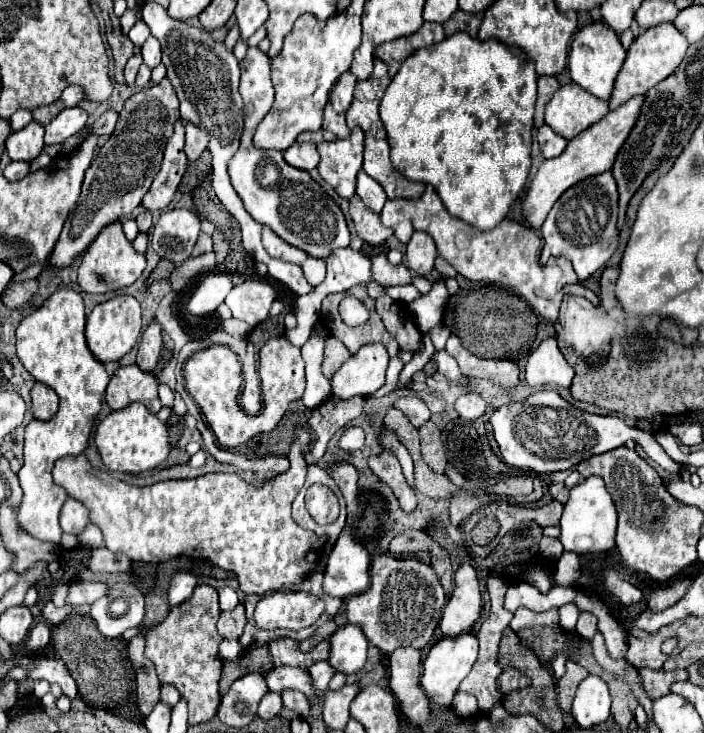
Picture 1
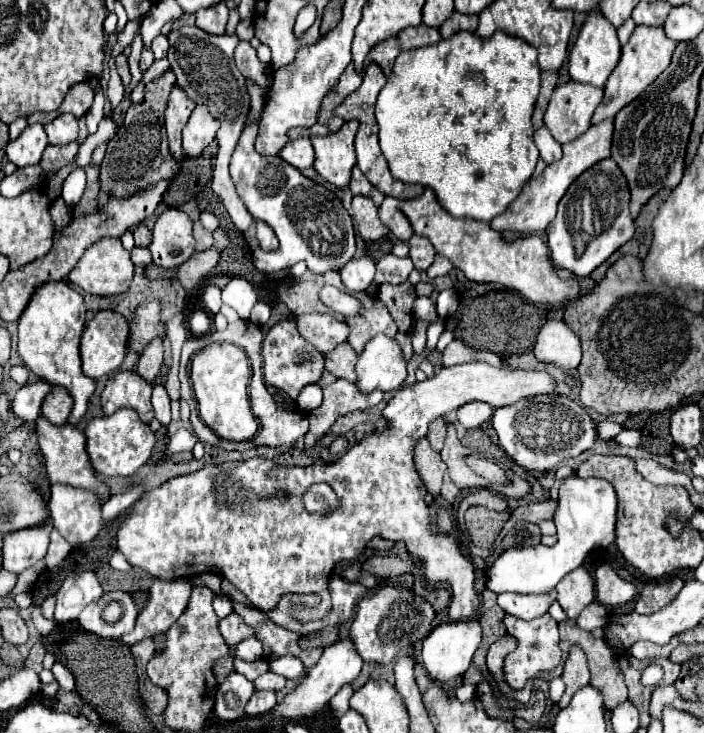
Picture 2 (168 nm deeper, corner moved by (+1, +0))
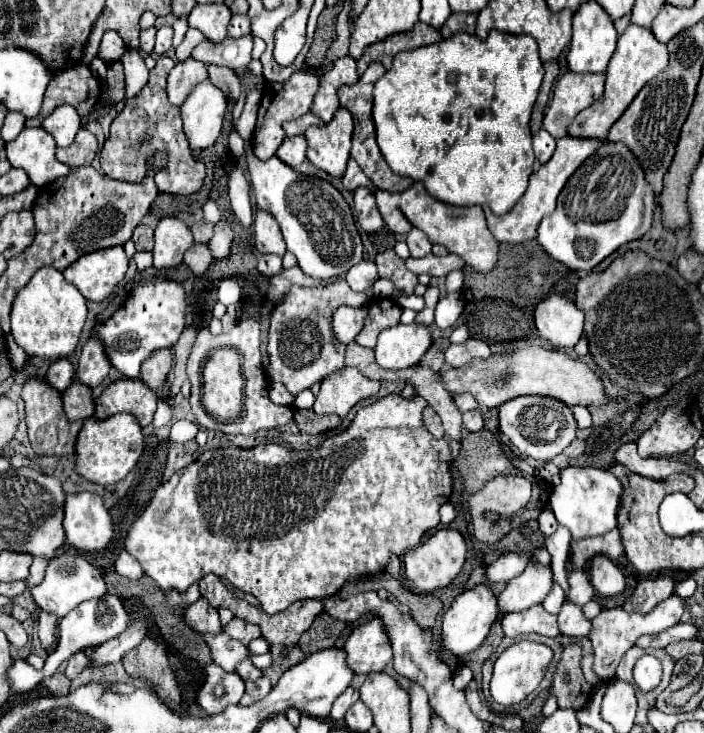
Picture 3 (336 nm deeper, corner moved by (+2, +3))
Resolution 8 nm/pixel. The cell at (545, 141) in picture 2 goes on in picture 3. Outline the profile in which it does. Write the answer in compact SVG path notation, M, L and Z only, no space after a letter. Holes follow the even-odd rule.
M541 128L537 134L533 134L533 150L535 150L535 156L537 156L537 160L539 160L541 164L549 162L551 156L553 156L553 152L555 152L555 138L549 136L549 134Z

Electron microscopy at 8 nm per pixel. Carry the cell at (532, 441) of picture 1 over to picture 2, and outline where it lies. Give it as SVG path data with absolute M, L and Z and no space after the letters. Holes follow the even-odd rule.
M536 395L510 407L500 407L492 417L500 447L506 455L528 471L552 471L560 461L592 449L596 441L594 421L584 407L566 395Z

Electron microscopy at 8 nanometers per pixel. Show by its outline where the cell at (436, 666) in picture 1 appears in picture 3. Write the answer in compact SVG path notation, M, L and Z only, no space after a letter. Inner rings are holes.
M477 586L473 590L465 590L461 596L455 598L453 606L443 614L441 620L441 632L439 632L439 652L449 652L453 656L465 656L469 652L473 652L475 648L481 646L481 642L485 640L491 622L497 620L501 614L499 606L497 606L497 598L493 596L493 590L489 586Z

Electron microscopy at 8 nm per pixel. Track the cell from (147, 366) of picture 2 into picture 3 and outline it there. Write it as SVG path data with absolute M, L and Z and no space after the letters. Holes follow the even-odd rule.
M159 348L157 352L153 352L143 364L141 364L141 380L151 388L151 390L159 390L171 370L171 350L169 348Z

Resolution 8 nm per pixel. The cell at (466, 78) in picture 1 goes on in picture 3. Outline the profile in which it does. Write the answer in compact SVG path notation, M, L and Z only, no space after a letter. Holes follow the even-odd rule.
M491 30L487 40L481 40L475 34L457 32L437 44L405 50L393 58L391 70L373 90L373 122L381 154L395 174L423 182L427 192L445 204L489 206L495 214L505 214L521 198L533 172L529 118L541 80L537 42L529 36Z

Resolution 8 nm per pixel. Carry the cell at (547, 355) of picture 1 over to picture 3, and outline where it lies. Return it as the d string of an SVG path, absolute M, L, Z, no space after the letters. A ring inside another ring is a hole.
M549 296L535 308L535 326L543 340L555 348L573 348L583 334L583 312L563 296Z

